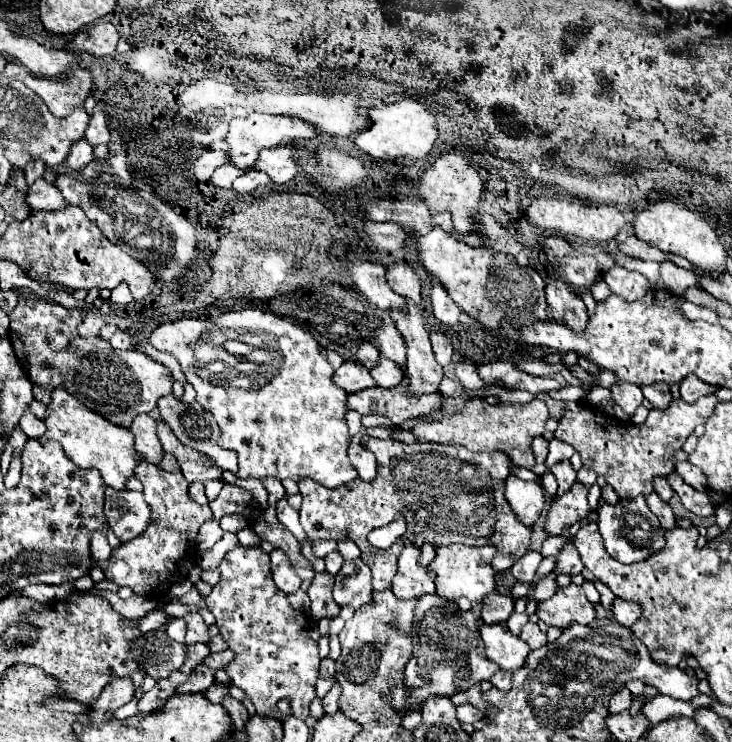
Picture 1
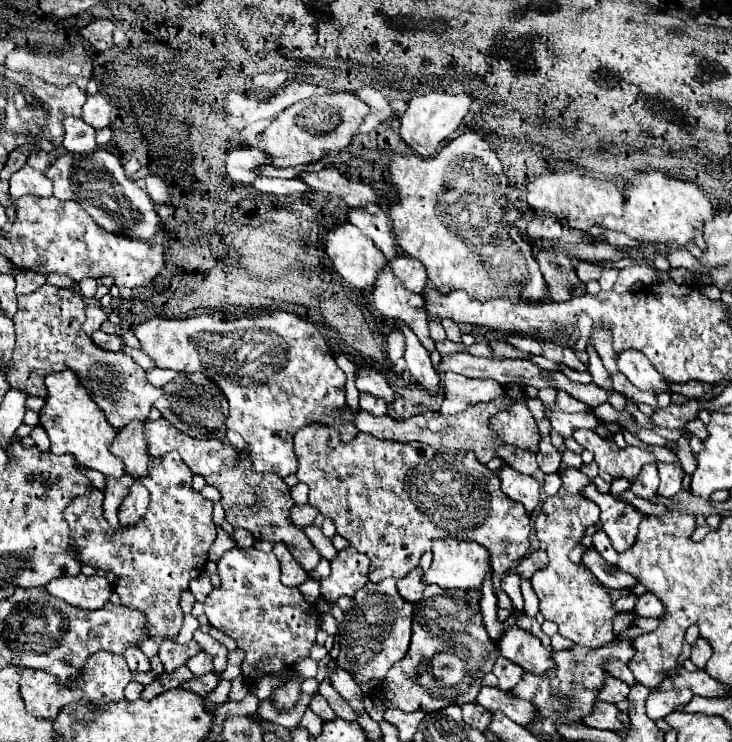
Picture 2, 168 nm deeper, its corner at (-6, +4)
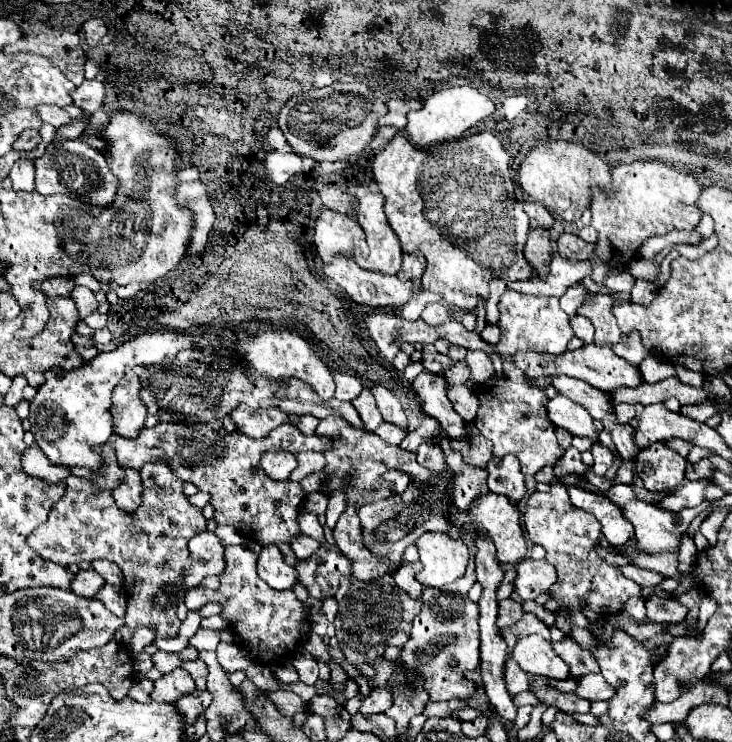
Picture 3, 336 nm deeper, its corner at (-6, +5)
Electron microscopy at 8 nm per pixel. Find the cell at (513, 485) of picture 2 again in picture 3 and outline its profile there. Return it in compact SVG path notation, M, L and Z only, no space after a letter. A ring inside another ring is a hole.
M507 454L503 458L493 458L487 464L487 484L489 490L495 494L505 494L511 502L519 504L519 500L527 494L525 488L525 476L521 474L521 466L513 454Z

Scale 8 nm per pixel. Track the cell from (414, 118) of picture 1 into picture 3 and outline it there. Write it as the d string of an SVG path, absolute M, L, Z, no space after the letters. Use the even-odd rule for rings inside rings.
M457 86L457 88L435 92L433 96L429 96L425 100L425 106L421 110L409 112L405 130L407 130L413 144L427 148L431 144L437 144L437 142L443 142L443 140L461 138L461 134L465 130L469 130L471 126L475 126L483 118L491 116L493 112L495 112L495 104L485 94L481 94L473 86Z

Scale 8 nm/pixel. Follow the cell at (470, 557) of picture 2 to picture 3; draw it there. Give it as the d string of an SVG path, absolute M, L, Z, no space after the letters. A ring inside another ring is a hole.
M427 532L417 540L417 548L423 564L417 580L423 586L441 588L465 576L469 550L461 538L453 538L451 534L441 532Z

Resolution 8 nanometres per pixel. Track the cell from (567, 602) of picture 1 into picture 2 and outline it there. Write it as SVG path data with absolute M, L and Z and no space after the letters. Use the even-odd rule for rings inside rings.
M561 469L557 475L563 481L559 493L547 497L535 517L535 535L547 545L545 551L549 555L549 565L543 571L537 571L531 577L531 583L539 597L539 611L543 613L543 617L547 621L557 623L559 633L565 639L571 639L573 643L583 647L597 649L615 639L613 599L583 563L569 561L569 551L581 543L587 533L587 527L599 521L599 507L595 503L589 503L587 499L581 499L579 495L579 489L591 483L587 475L583 475L579 469Z

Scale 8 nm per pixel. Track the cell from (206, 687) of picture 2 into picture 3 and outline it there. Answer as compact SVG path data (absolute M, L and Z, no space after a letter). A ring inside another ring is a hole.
M207 688L205 690L193 690L193 692L185 694L185 696L181 696L177 700L177 708L181 708L181 714L185 716L185 724L193 726L197 716L201 716L207 710L211 700L213 700L213 696L209 694Z

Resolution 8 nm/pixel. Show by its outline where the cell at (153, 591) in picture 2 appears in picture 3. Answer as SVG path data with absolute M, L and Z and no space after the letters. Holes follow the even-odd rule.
M147 462L141 468L141 480L143 480L143 504L137 508L137 512L121 512L117 510L115 502L111 500L111 490L101 490L101 494L93 494L93 486L89 486L87 478L79 476L69 476L67 482L67 492L63 498L51 508L49 518L45 524L37 526L33 534L29 536L29 546L43 556L45 560L51 560L59 566L69 566L69 564L79 564L81 560L93 562L97 558L105 558L115 562L123 570L123 588L127 594L127 614L125 614L125 626L129 630L137 628L149 628L157 638L173 638L179 632L181 620L177 618L175 610L179 602L167 604L167 606L157 606L155 598L157 594L167 588L175 586L181 590L181 578L183 570L189 568L189 540L207 530L207 518L203 516L203 510L193 506L189 498L183 494L183 482L177 478L167 462Z

